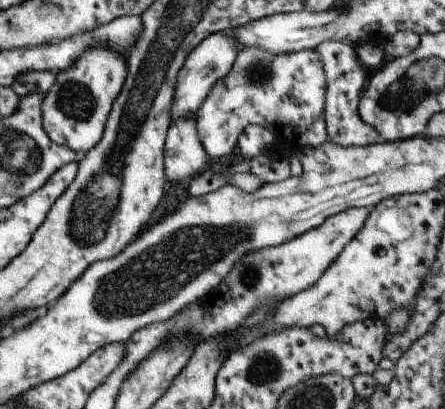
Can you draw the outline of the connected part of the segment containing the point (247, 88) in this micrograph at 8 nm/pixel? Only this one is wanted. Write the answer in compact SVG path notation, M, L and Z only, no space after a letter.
M242 48L232 70L218 80L196 112L196 130L209 158L228 156L248 124L266 126L277 140L298 139L302 148L329 142L326 132L327 80L316 49L270 54L262 48Z

